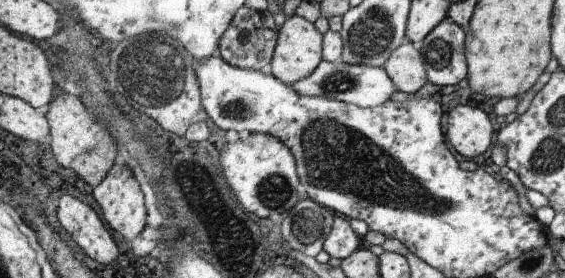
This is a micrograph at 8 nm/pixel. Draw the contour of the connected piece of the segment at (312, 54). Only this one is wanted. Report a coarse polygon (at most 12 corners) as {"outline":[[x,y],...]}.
{"outline":[[300,16],[278,30],[270,74],[286,85],[322,61],[322,35]]}

